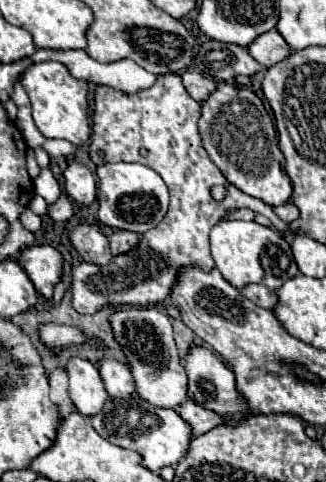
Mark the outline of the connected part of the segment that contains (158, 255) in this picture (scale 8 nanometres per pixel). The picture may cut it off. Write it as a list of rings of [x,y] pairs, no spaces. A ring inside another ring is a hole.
[[[179,73],[159,75],[153,87],[137,95],[125,95],[103,85],[95,89],[93,135],[89,145],[91,161],[95,165],[117,161],[137,161],[149,165],[163,177],[165,185],[169,187],[171,205],[163,221],[149,229],[129,253],[113,257],[105,267],[85,261],[73,267],[73,307],[79,313],[95,313],[105,303],[163,303],[175,287],[177,275],[183,267],[195,265],[201,271],[211,271],[215,263],[209,253],[209,231],[213,225],[223,221],[225,213],[231,209],[247,207],[265,215],[273,225],[281,223],[269,205],[233,187],[215,167],[203,149],[197,131],[199,115],[201,105],[187,93]],[[143,149],[147,153],[143,153]],[[213,185],[225,185],[227,195],[223,201],[213,199]]]

